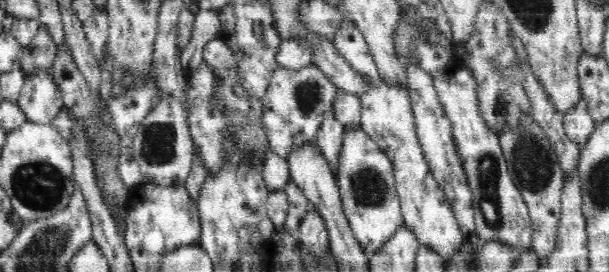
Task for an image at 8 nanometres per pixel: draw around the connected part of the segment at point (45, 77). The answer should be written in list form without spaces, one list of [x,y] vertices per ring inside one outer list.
[[[33,71],[25,78],[19,100],[16,102],[27,122],[50,124],[64,107],[63,92],[57,86],[51,71]]]

